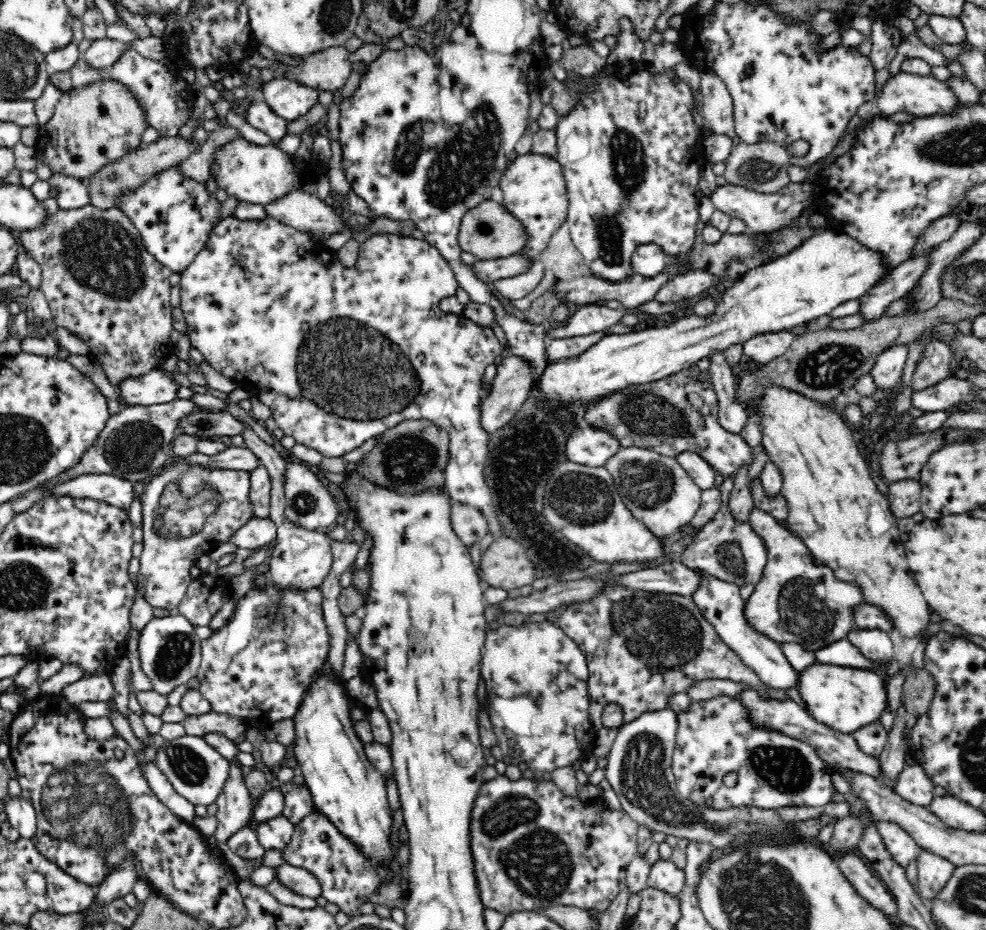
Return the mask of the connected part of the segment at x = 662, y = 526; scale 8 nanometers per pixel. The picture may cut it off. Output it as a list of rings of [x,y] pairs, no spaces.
[[[621,448],[603,465],[612,476],[621,501],[632,515],[659,539],[680,531],[698,512],[702,490],[693,482],[677,458],[644,448]]]

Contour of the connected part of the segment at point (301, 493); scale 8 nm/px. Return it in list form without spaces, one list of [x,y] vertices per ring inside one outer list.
[[[288,463],[281,476],[285,478],[285,516],[290,523],[316,531],[342,521],[334,498],[323,486],[315,468],[304,463]]]

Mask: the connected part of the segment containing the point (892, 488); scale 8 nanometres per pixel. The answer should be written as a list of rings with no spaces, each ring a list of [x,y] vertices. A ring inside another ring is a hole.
[[[917,478],[888,484],[887,500],[896,519],[912,517],[921,510],[921,490]]]

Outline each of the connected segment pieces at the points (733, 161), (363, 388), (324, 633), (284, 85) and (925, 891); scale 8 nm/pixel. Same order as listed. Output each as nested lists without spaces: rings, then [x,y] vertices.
[[[741,142],[732,149],[724,161],[725,173],[723,175],[730,184],[744,186],[750,190],[756,190],[756,192],[772,194],[791,183],[788,177],[788,167],[790,166],[788,156],[790,154],[778,143],[746,144]]]
[[[234,216],[222,219],[210,232],[204,249],[180,273],[180,310],[186,321],[186,333],[191,346],[199,350],[205,361],[216,371],[234,380],[236,386],[248,392],[251,398],[260,399],[270,407],[271,417],[284,431],[295,438],[298,444],[310,447],[323,457],[343,458],[345,454],[362,446],[366,440],[378,437],[403,420],[430,420],[449,434],[449,456],[446,466],[446,490],[452,502],[464,503],[480,510],[488,520],[489,530],[498,538],[502,534],[502,524],[492,508],[490,490],[484,480],[484,462],[488,456],[488,435],[480,424],[480,388],[484,369],[500,356],[502,345],[490,327],[482,327],[464,316],[440,310],[443,298],[454,296],[459,284],[448,261],[440,252],[424,240],[401,233],[374,234],[360,243],[356,266],[346,267],[340,263],[336,252],[330,252],[322,242],[314,241],[308,235],[267,216],[260,221],[243,221]]]
[[[268,579],[266,588],[252,588],[238,601],[232,618],[226,626],[214,631],[212,637],[201,639],[201,663],[197,678],[199,691],[212,705],[212,710],[242,718],[266,718],[266,720],[293,719],[306,690],[316,680],[316,672],[325,666],[330,648],[328,626],[324,621],[321,588],[281,590]]]
[[[286,76],[273,78],[259,91],[268,107],[288,122],[308,114],[317,103],[318,93],[316,89]]]
[[[922,850],[918,856],[917,861],[917,892],[925,904],[930,908],[930,903],[938,892],[946,886],[946,882],[952,876],[955,869],[955,864],[938,856],[932,854],[927,850]]]

